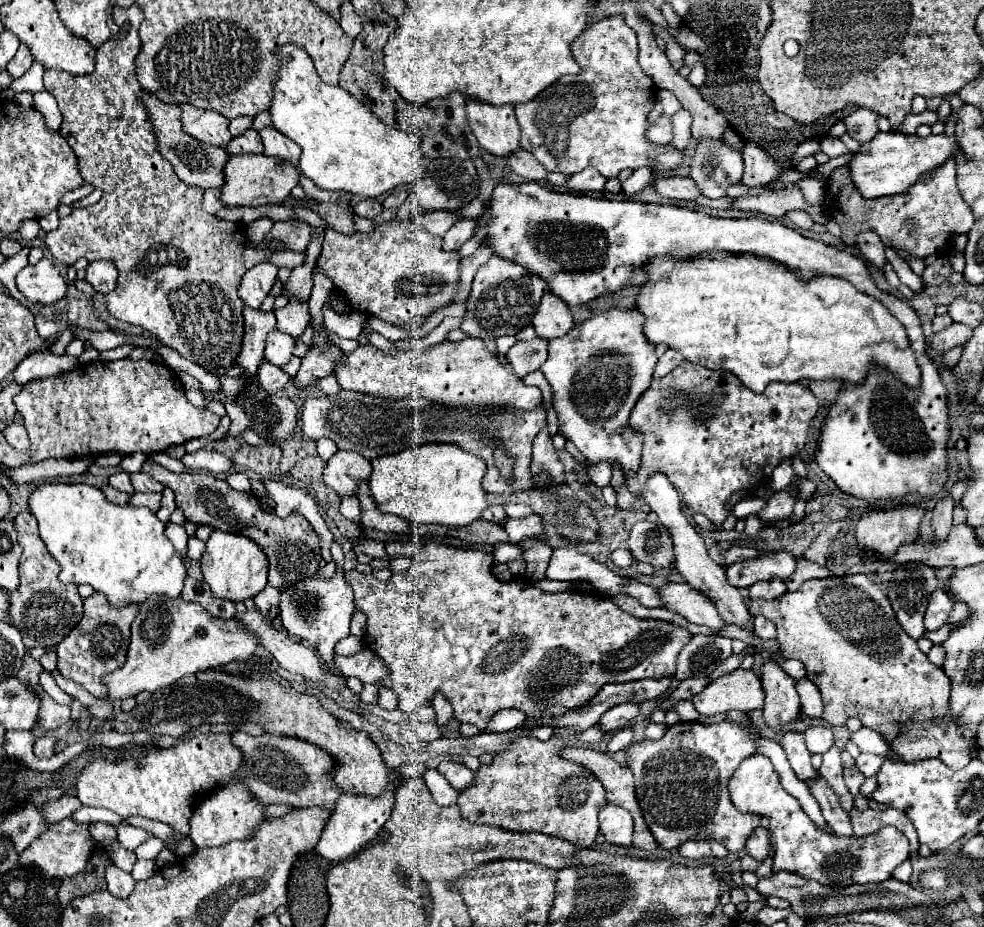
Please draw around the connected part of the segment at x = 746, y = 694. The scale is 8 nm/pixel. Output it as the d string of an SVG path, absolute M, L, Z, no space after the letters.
M738 668L714 680L700 696L692 698L696 710L704 716L728 710L760 710L764 706L764 690L760 676L750 668Z

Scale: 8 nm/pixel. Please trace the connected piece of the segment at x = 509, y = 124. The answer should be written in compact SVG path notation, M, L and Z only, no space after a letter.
M468 98L466 112L468 112L472 134L478 138L478 144L484 150L488 150L490 154L496 154L496 156L508 156L508 154L512 154L512 150L520 148L520 126L516 122L512 106L508 106L508 104L506 106L492 106L492 104Z

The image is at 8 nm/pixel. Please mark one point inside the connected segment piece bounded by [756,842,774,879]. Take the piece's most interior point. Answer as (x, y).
(764, 870)

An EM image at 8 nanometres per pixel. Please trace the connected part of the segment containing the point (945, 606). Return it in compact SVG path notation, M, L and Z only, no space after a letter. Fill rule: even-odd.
M940 588L936 592L932 592L932 600L928 602L928 610L924 616L926 630L938 630L940 626L948 624L952 608L954 608L954 600L950 598L948 592L944 592Z

